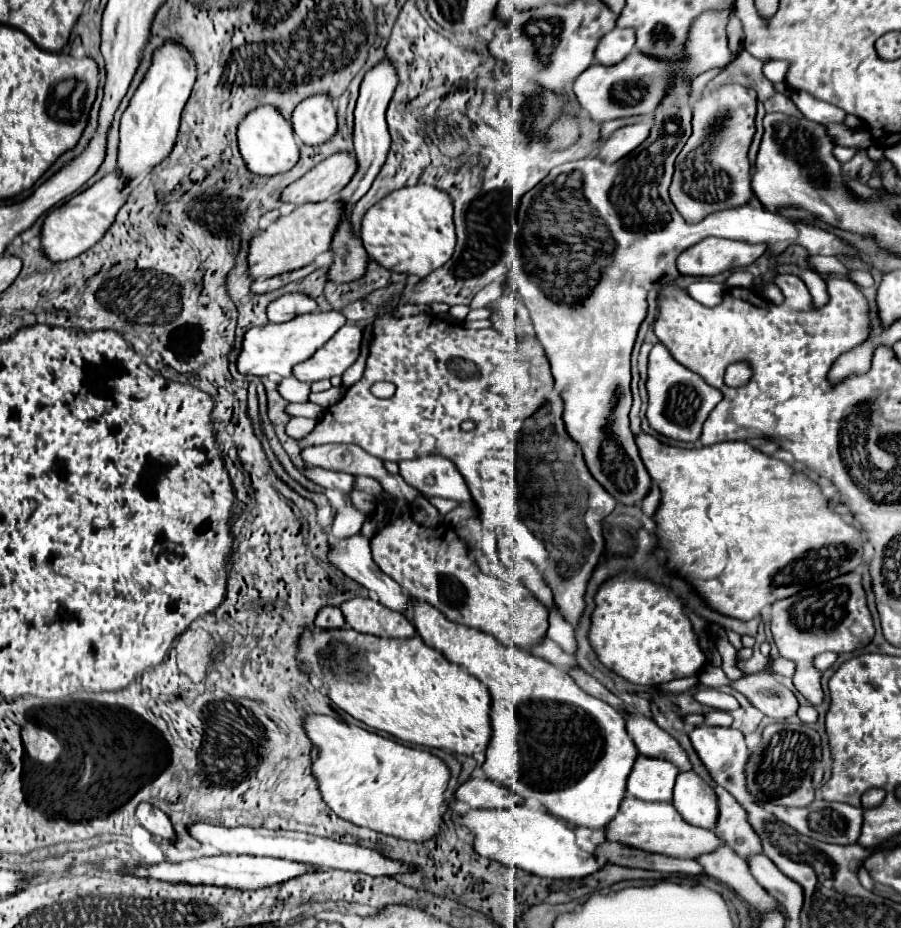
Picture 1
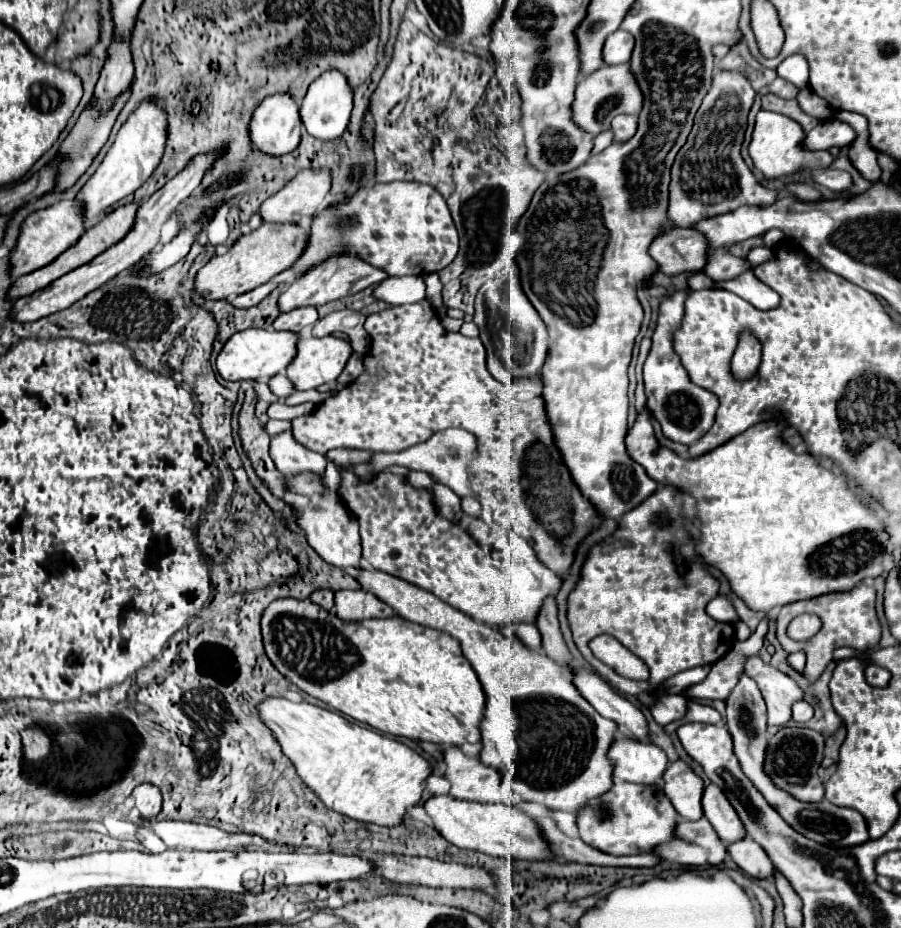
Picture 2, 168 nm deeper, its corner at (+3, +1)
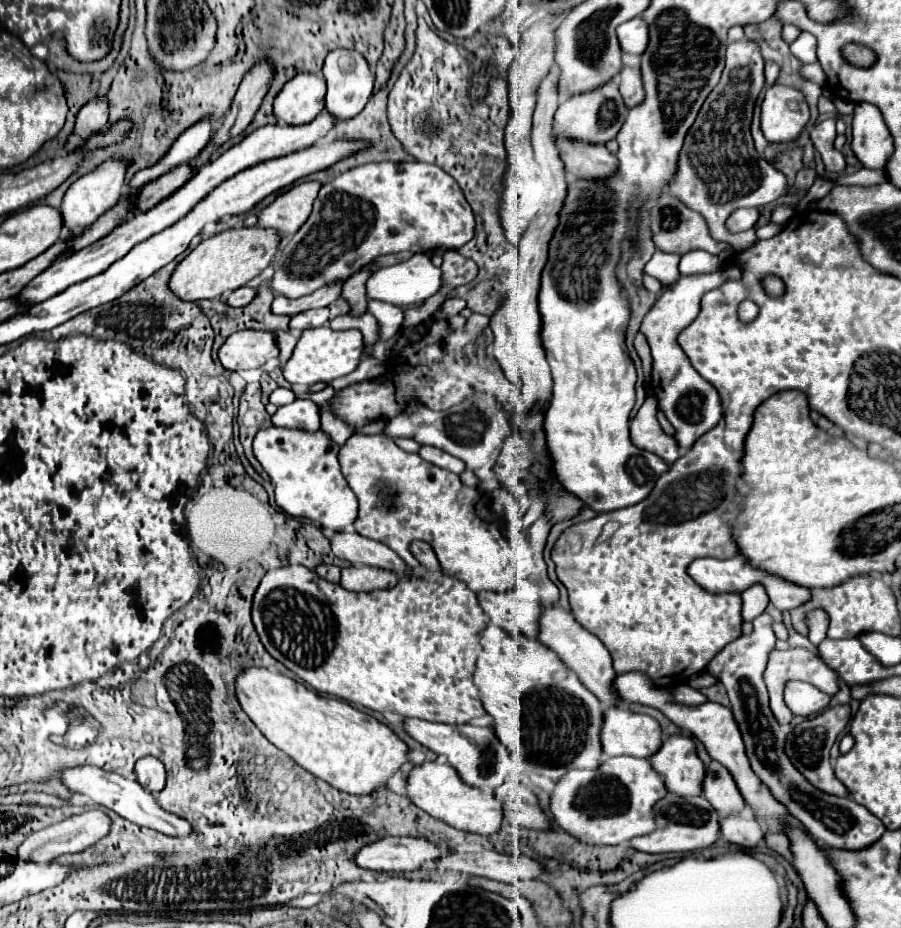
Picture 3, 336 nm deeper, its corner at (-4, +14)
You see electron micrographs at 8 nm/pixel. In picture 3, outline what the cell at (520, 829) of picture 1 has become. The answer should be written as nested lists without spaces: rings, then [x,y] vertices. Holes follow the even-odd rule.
[[[425,763],[421,767],[413,767],[413,771],[409,773],[409,779],[407,779],[407,791],[411,795],[411,801],[419,809],[423,809],[431,817],[435,817],[455,829],[463,829],[463,831],[479,833],[479,835],[493,835],[493,833],[499,833],[499,829],[507,821],[505,805],[501,799],[497,799],[491,791],[481,791],[481,789],[465,785],[459,779],[457,771],[447,763],[443,763],[443,765]]]

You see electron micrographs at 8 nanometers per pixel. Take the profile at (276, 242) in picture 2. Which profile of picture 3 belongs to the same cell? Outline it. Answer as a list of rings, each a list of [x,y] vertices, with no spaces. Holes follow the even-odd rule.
[[[237,227],[217,233],[205,241],[201,241],[175,269],[171,277],[171,287],[177,297],[183,301],[199,301],[199,299],[213,299],[223,297],[251,279],[255,279],[261,271],[265,271],[273,257],[279,251],[281,235],[275,229],[261,229],[261,227]]]

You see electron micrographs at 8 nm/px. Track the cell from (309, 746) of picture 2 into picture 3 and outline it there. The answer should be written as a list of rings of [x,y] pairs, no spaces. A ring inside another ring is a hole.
[[[249,667],[237,677],[237,699],[245,713],[253,719],[253,723],[261,729],[261,733],[277,745],[283,753],[287,753],[297,765],[313,773],[315,777],[327,781],[331,787],[351,793],[351,795],[373,795],[375,791],[383,789],[387,781],[401,771],[405,763],[409,763],[409,747],[403,739],[399,739],[385,723],[377,721],[375,717],[351,707],[341,699],[331,699],[321,695],[307,685],[293,681],[291,677],[271,673],[269,669]]]

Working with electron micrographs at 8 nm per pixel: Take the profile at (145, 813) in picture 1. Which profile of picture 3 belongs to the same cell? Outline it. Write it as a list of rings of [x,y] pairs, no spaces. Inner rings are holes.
[[[155,757],[139,759],[135,765],[135,775],[139,785],[149,793],[159,793],[165,787],[165,767]]]

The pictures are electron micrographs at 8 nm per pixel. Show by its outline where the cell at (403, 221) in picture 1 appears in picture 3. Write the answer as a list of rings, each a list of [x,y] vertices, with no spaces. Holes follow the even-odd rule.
[[[405,161],[405,163],[369,163],[335,177],[331,183],[325,183],[315,199],[313,213],[305,225],[287,239],[281,253],[273,259],[275,275],[271,279],[273,291],[289,299],[297,299],[313,293],[325,283],[347,279],[351,271],[359,271],[363,265],[373,261],[379,255],[411,251],[411,253],[429,253],[433,249],[459,249],[471,241],[475,229],[475,219],[469,203],[463,197],[457,181],[449,177],[443,169],[429,163]]]

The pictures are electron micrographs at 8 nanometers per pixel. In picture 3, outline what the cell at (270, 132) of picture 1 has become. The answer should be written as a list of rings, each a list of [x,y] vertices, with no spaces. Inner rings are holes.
[[[301,73],[285,83],[273,101],[273,115],[285,125],[305,125],[323,111],[325,79]]]

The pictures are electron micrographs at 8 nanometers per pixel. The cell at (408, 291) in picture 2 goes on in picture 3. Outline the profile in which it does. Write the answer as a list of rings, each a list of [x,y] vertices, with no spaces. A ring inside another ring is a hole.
[[[417,253],[409,261],[375,271],[367,279],[367,297],[387,301],[387,303],[399,305],[399,307],[409,307],[409,305],[419,305],[421,301],[425,301],[427,297],[437,293],[439,287],[441,287],[441,269],[431,263],[429,255]]]

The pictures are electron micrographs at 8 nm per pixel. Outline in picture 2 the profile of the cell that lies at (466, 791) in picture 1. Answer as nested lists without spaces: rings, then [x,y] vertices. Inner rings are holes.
[[[458,746],[442,752],[446,762],[444,778],[450,782],[450,796],[456,800],[500,802],[500,784],[496,784],[494,768],[480,762],[478,756],[464,754]]]

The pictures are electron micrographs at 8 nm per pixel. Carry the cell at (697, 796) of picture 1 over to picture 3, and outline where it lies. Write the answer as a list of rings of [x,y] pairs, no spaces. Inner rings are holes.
[[[667,737],[665,745],[661,745],[661,753],[651,757],[651,765],[661,773],[671,793],[679,797],[699,797],[703,793],[705,765],[697,757],[691,737]]]

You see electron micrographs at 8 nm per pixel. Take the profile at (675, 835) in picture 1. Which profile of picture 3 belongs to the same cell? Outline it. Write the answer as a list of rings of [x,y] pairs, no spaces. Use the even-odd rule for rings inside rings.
[[[637,757],[607,759],[597,771],[573,771],[557,783],[551,795],[553,823],[563,831],[593,845],[619,845],[633,837],[651,833],[655,825],[653,807],[667,795],[661,775],[649,761]]]

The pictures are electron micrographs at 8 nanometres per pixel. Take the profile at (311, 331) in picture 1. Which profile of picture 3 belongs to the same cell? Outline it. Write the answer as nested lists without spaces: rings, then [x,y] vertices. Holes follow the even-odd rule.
[[[243,329],[227,337],[219,349],[219,361],[229,371],[261,367],[279,355],[277,339],[271,331]]]

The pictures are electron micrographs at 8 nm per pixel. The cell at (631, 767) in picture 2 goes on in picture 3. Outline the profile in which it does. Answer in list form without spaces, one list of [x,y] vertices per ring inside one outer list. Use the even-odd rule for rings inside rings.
[[[607,707],[601,743],[607,757],[629,755],[649,759],[661,749],[663,735],[659,723],[653,717],[621,707]]]

